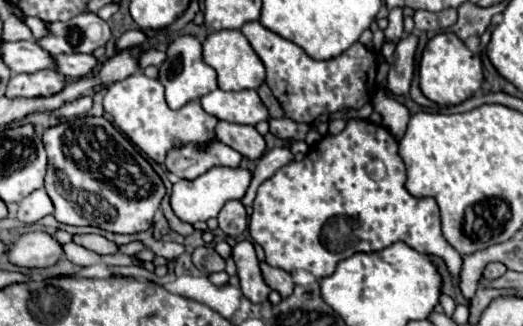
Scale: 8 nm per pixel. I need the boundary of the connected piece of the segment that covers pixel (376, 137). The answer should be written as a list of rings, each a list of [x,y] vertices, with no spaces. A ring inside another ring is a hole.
[[[347,119],[345,129],[339,135],[325,135],[317,145],[309,149],[303,161],[293,161],[279,169],[273,177],[261,183],[257,197],[253,201],[253,215],[249,219],[249,233],[265,251],[265,261],[271,267],[283,271],[307,271],[317,279],[331,277],[335,265],[353,257],[355,253],[375,253],[387,249],[397,241],[403,241],[417,249],[419,253],[429,253],[441,257],[457,283],[461,269],[461,257],[443,241],[439,229],[439,207],[435,199],[417,199],[405,189],[405,165],[397,153],[397,139],[389,133],[387,127],[377,125],[367,119]],[[371,159],[381,159],[387,167],[387,175],[381,181],[373,181],[367,175],[367,163]]]

